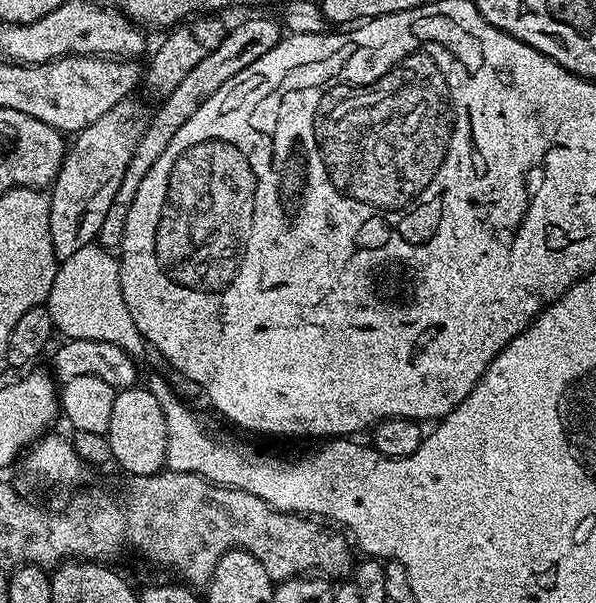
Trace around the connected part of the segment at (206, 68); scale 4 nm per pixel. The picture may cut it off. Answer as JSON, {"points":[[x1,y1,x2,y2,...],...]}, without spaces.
{"points":[[276,18,273,19,245,19,234,27,230,26,223,41,219,41,219,45,215,45,215,49,211,49,211,53,203,57,203,61,199,61,199,65,195,65,195,69,191,69,191,73,187,73,187,77,183,77,183,81,179,81,179,85,175,85,175,89,171,89,171,93,160,100,161,108,154,113,153,120,150,118,146,122,145,130,141,132,135,145,135,153,127,165,127,173,123,173,123,181,119,181,115,201,111,201,111,209,107,209,103,225,99,225,96,242,100,246,106,249,120,248,123,241,123,225,127,225,127,212,131,209,131,201,135,201,135,193,139,193,143,177,151,173,151,165,155,165,155,161,159,161,159,156,163,154,163,149,171,145,171,137,179,133,183,121,187,121,187,117,191,117,191,113,195,113,195,109,199,109,199,105,203,105,203,101,207,101,211,93,215,93,227,81,231,81,235,73,243,73,247,65,259,61,259,57,271,53,271,49,279,45,283,37,283,27]]}

